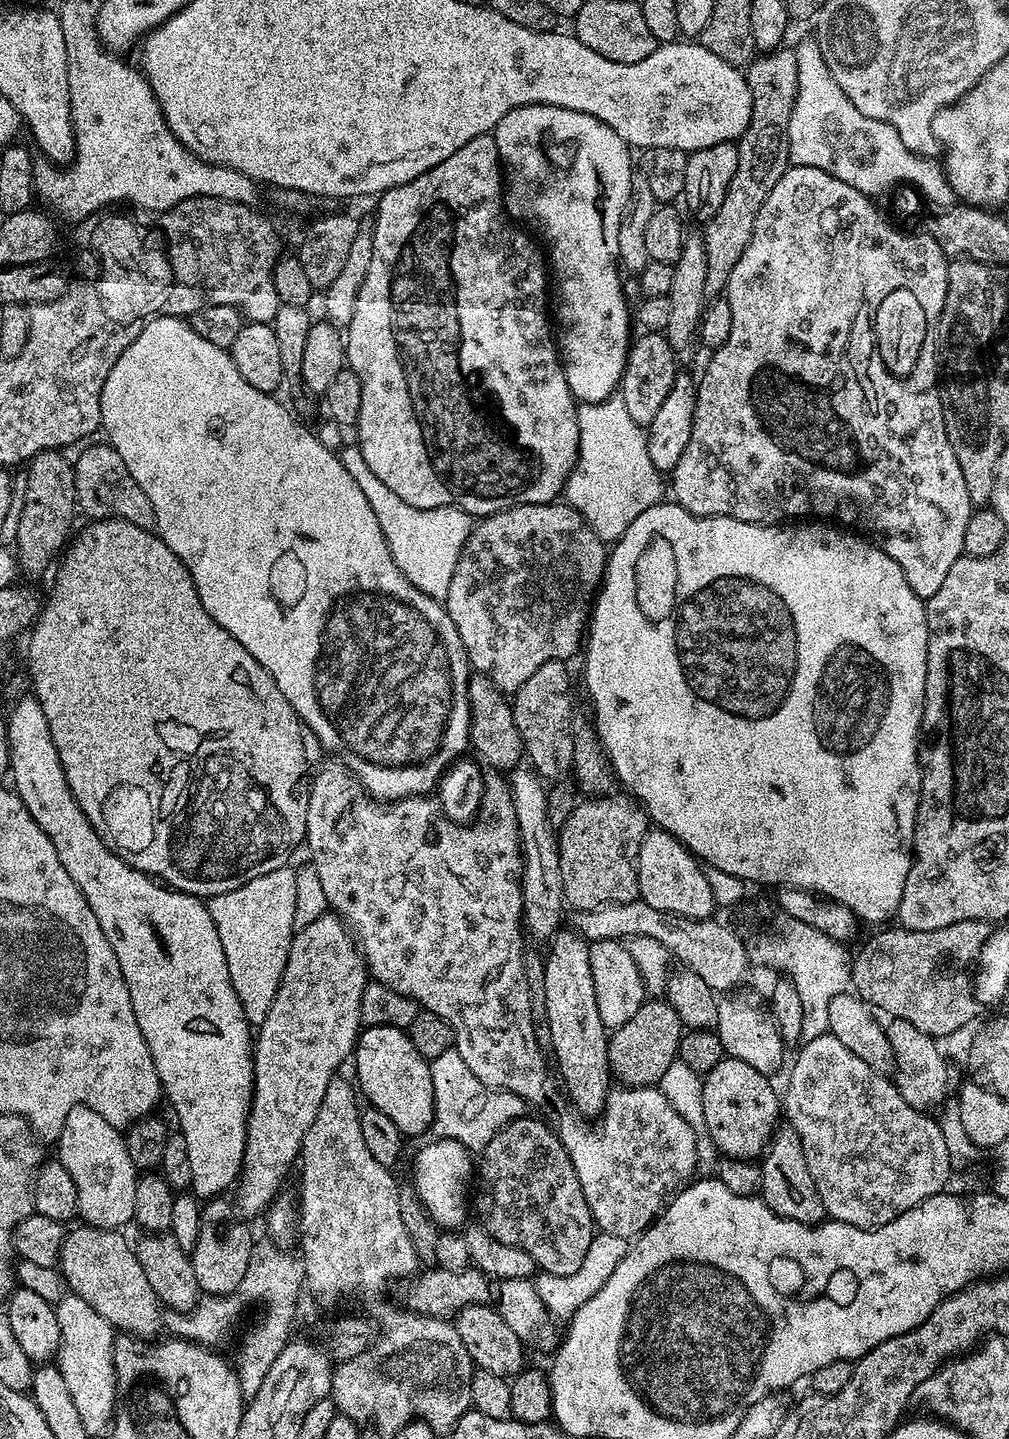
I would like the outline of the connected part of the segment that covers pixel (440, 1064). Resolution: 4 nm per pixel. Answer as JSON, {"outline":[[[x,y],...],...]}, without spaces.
{"outline":[[[455,1047],[446,1050],[446,1054],[438,1054],[438,1058],[434,1058],[430,1063],[434,1082],[434,1118],[431,1131],[436,1132],[437,1137],[445,1140],[457,1140],[462,1146],[466,1146],[469,1152],[476,1154],[487,1146],[490,1138],[494,1138],[494,1134],[498,1134],[498,1130],[502,1130],[510,1121],[519,1120],[521,1116],[525,1115],[526,1105],[522,1098],[509,1092],[503,1092],[500,1088],[491,1088],[478,1082],[478,1078],[474,1078],[474,1073],[471,1072],[470,1066],[466,1066],[466,1062],[462,1062],[462,1054],[458,1054]]]}

